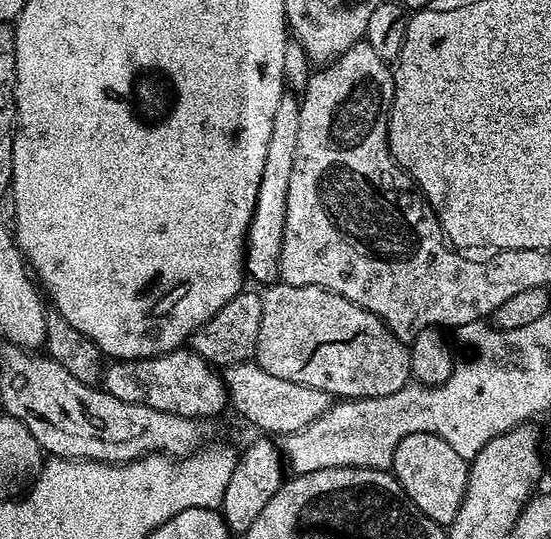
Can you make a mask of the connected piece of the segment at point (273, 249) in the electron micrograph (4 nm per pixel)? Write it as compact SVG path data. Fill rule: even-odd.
M286 89L275 108L275 121L271 121L271 141L267 141L267 161L263 165L263 177L259 177L259 197L255 201L255 213L251 217L249 237L245 241L245 273L250 280L268 285L278 282L279 257L283 249L283 225L287 205L287 181L291 181L291 169L295 165L295 148L299 145L298 92Z

